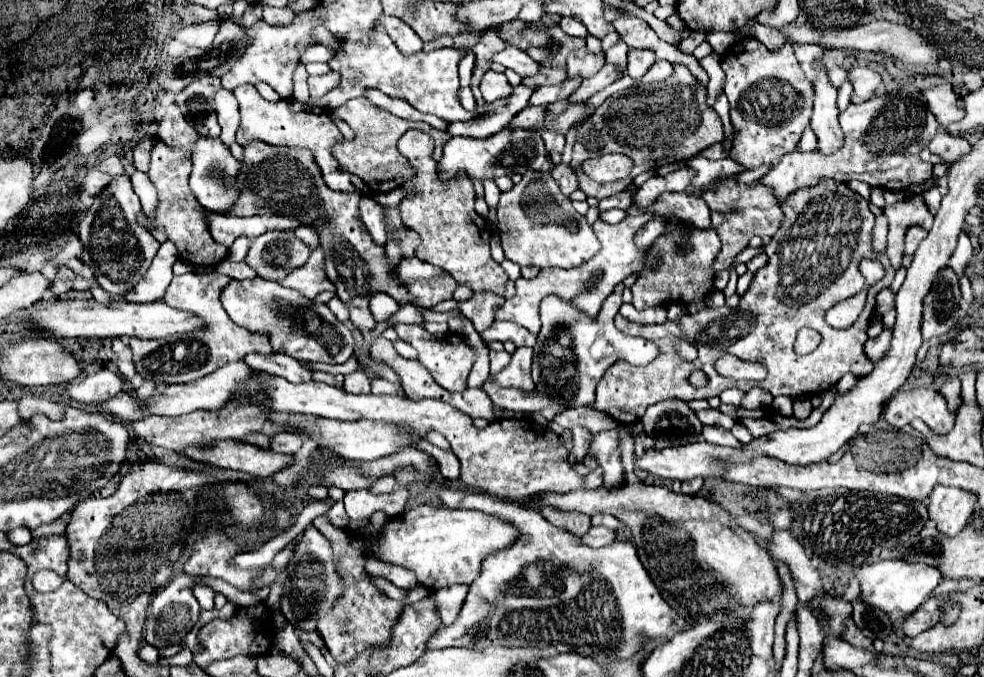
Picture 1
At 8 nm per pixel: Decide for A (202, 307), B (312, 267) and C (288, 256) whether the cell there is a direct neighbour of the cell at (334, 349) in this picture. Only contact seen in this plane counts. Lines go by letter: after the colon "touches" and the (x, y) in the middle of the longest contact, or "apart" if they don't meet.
A: touches (241, 325)
B: touches (297, 290)
C: touches (268, 279)

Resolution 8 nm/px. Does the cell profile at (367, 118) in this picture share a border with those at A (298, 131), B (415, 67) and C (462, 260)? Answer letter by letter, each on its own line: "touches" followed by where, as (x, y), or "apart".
A: touches (336, 158)
B: touches (344, 103)
C: touches (407, 158)

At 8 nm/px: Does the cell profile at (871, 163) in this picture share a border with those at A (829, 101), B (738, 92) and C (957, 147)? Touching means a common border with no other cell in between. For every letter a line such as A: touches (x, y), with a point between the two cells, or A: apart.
A: touches (843, 139)
B: touches (783, 157)
C: touches (931, 138)

